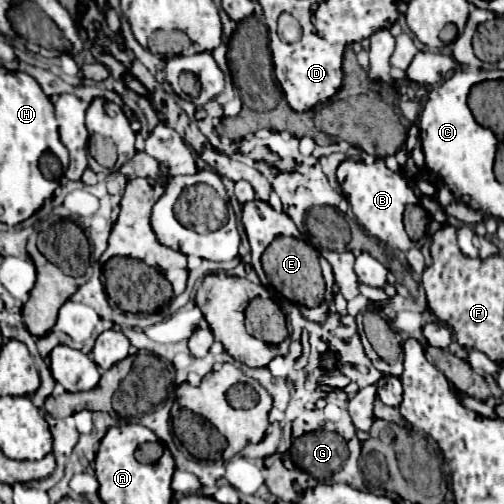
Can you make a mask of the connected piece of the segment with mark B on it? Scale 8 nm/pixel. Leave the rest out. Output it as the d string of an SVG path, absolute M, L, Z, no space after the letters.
M377 158L373 164L345 160L337 168L337 182L339 182L345 198L349 200L357 222L371 236L375 236L383 244L395 246L395 248L405 250L405 252L415 246L415 242L407 236L407 232L403 228L403 212L405 212L407 202L417 204L419 198L417 198L415 190L407 184L403 174L391 172L381 158Z

